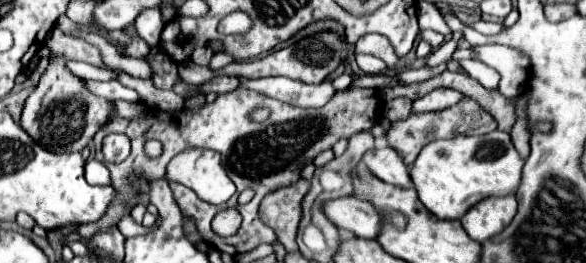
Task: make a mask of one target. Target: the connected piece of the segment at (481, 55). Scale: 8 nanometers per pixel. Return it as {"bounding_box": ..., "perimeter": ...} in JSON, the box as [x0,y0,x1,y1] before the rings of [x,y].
{"bounding_box":[471,45,529,97],"perimeter":[[[477,45],[471,47],[471,51],[475,55],[475,61],[493,67],[501,75],[499,91],[505,97],[517,97],[523,91],[519,85],[525,83],[525,73],[529,67],[527,55],[505,45]]]}

